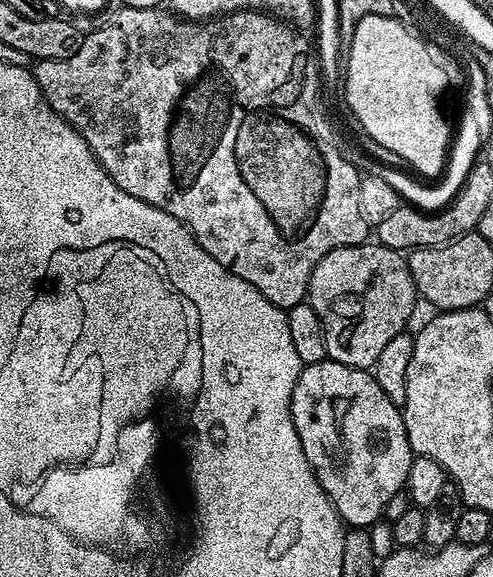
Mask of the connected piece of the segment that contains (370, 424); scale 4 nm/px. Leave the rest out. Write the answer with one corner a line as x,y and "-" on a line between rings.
324,360
304,365
303,371
299,373
299,379
293,388
293,396
291,397
291,419
297,428
297,436
301,440
301,448
305,448
305,460
309,460
309,464
321,484
321,488
326,492
328,500
331,501
340,518
351,528
374,527
373,524
382,516
383,509
398,496
399,490
401,494
401,491
406,487
407,477
409,476
413,455
409,444
409,436
405,432
402,409
395,406
393,400
389,400
389,396
385,396
385,392
381,392
381,384
377,384
374,373
357,366
346,366
340,362

